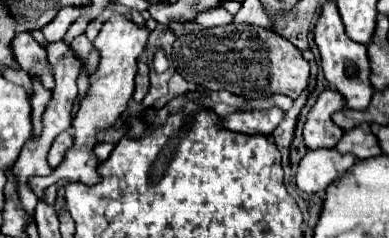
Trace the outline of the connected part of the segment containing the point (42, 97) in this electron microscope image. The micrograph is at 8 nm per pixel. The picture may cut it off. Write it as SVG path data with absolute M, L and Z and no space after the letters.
M31 78L33 82L33 94L31 94L31 106L33 106L33 132L39 134L43 130L41 126L41 114L45 110L45 106L49 106L49 98L51 98L51 92L45 90L41 86L41 82L37 82L35 78Z

